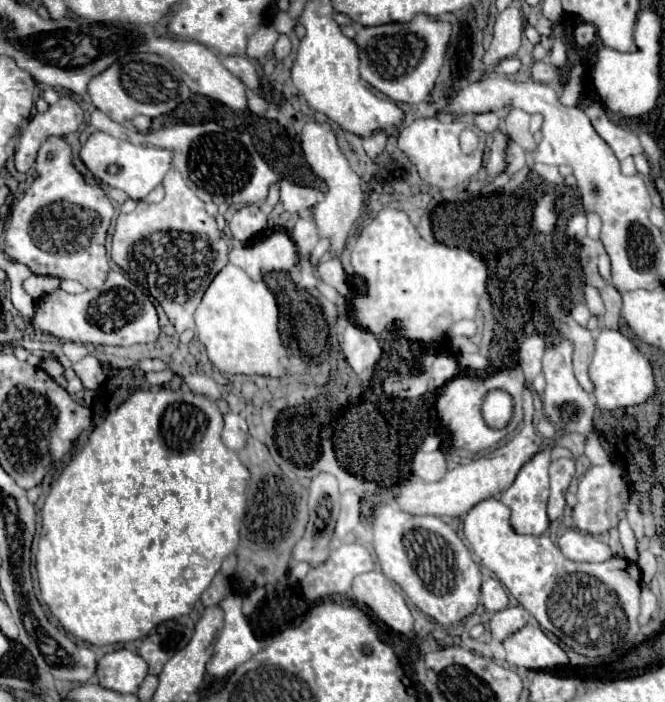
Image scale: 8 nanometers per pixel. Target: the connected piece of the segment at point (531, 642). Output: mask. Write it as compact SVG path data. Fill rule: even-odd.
M524 626L502 642L506 662L510 666L524 666L534 670L548 670L568 662L564 650L554 644L538 626Z

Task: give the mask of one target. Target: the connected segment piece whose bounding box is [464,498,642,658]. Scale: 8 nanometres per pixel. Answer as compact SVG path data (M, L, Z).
M496 498L482 500L464 516L464 536L472 546L480 562L492 570L508 592L538 620L542 630L552 632L574 652L586 658L608 656L614 652L624 638L634 638L638 634L638 610L640 610L640 568L622 556L612 556L606 562L574 562L568 560L560 548L542 536L522 536L510 524L510 510Z

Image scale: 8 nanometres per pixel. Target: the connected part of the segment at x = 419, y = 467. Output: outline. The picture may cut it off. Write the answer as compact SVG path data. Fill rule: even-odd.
M418 450L412 458L412 472L420 476L424 482L438 482L446 474L444 454L440 450L430 454Z

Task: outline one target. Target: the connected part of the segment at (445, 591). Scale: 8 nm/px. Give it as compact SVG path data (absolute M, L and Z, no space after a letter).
M378 504L374 508L372 530L374 552L382 572L394 580L424 614L432 616L442 626L448 626L476 610L482 574L470 550L450 524L436 516L406 514L394 504L392 508L388 504Z

